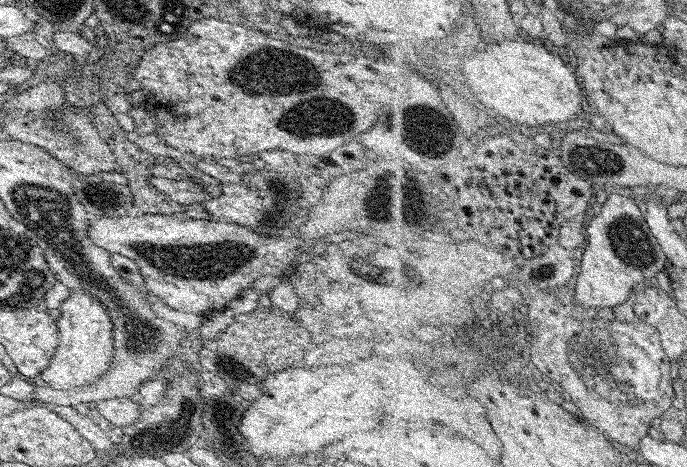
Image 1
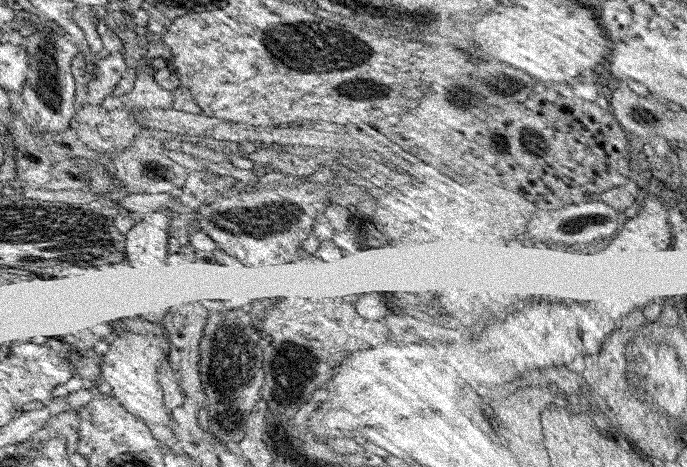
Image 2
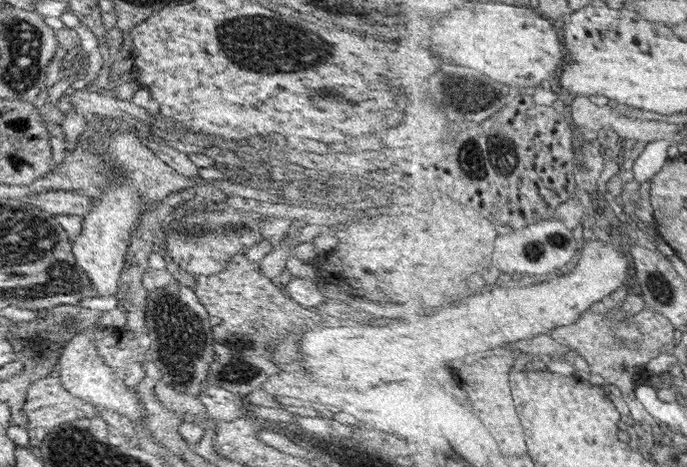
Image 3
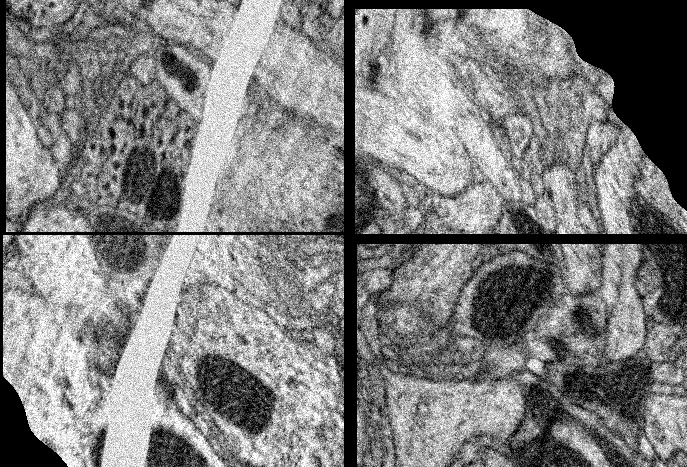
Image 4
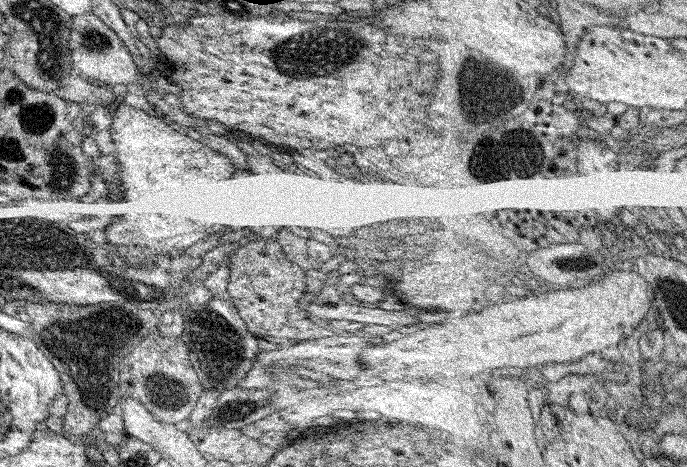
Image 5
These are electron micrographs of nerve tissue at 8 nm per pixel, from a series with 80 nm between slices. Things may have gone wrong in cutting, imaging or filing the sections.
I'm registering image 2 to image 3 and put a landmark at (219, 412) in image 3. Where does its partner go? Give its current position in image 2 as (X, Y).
(258, 448)

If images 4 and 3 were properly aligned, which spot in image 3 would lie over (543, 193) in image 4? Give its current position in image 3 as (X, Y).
(248, 413)

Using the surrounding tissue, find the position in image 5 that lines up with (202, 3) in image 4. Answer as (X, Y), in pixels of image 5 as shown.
(620, 328)

